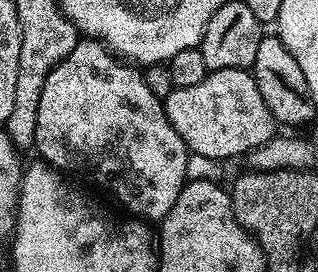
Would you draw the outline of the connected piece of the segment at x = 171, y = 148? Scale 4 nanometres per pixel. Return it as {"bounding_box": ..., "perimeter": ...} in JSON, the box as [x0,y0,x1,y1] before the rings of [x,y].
{"bounding_box":[34,39,190,223],"perimeter":[[[99,39],[77,40],[74,51],[70,51],[70,55],[66,55],[66,59],[62,59],[62,63],[58,63],[58,67],[54,67],[54,71],[50,71],[50,75],[46,75],[46,87],[42,87],[42,99],[38,99],[38,111],[36,114],[38,115],[38,123],[34,127],[34,135],[36,136],[34,149],[37,149],[44,156],[41,158],[61,174],[81,173],[82,176],[89,177],[92,181],[97,181],[102,188],[109,189],[112,192],[113,199],[133,218],[143,219],[148,223],[163,221],[166,214],[170,211],[170,207],[174,207],[178,195],[189,180],[188,160],[190,160],[190,154],[186,143],[178,135],[178,131],[174,131],[174,127],[164,110],[163,100],[156,97],[154,91],[150,91],[150,87],[146,85],[143,72],[135,64],[121,59]]]}

